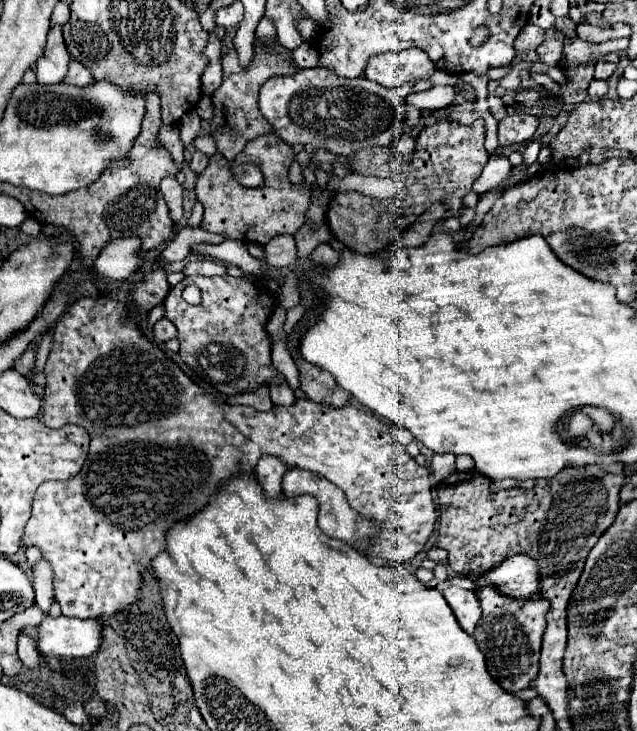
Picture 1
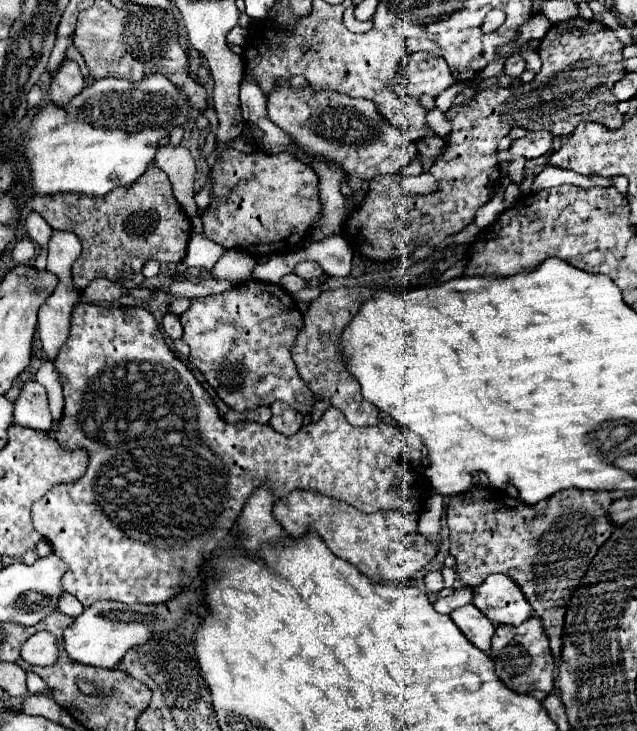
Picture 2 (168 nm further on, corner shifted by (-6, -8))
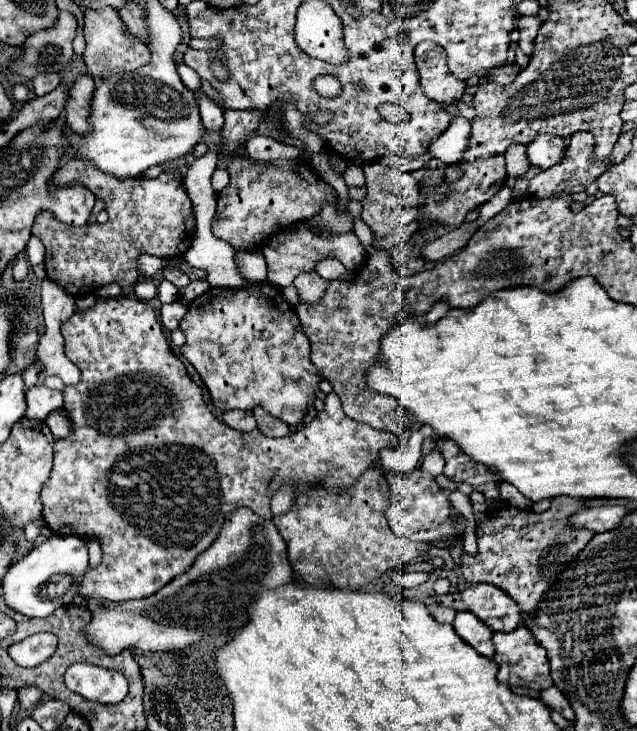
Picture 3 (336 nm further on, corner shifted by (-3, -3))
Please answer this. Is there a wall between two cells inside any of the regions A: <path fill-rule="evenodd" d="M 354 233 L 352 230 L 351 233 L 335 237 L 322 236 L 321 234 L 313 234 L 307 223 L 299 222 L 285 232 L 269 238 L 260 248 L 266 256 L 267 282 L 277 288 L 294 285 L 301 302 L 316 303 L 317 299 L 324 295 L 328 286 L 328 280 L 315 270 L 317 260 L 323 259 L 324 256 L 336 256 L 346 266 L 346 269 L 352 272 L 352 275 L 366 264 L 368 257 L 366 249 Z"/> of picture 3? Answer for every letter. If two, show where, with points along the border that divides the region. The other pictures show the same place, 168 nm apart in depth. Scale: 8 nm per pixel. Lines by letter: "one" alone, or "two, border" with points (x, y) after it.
A: two, border (314, 270), (302, 272), (290, 283)

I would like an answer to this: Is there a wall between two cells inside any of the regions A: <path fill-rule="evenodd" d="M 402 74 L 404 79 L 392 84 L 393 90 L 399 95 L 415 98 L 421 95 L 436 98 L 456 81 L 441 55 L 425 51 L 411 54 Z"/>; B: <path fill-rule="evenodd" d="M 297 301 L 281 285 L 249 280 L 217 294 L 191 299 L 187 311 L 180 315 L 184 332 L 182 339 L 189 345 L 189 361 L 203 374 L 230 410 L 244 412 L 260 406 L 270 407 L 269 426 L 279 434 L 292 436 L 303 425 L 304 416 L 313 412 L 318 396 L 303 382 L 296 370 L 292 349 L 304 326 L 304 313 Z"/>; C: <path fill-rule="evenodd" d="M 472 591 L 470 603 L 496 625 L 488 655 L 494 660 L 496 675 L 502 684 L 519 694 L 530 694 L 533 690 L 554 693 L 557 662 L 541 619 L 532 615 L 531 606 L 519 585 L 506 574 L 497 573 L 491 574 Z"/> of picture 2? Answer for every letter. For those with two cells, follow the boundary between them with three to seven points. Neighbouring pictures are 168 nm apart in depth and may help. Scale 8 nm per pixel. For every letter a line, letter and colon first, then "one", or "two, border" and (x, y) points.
A: one
B: two, border (269, 406), (274, 401), (282, 400), (303, 416)
C: two, border (532, 616), (518, 625), (496, 625)

